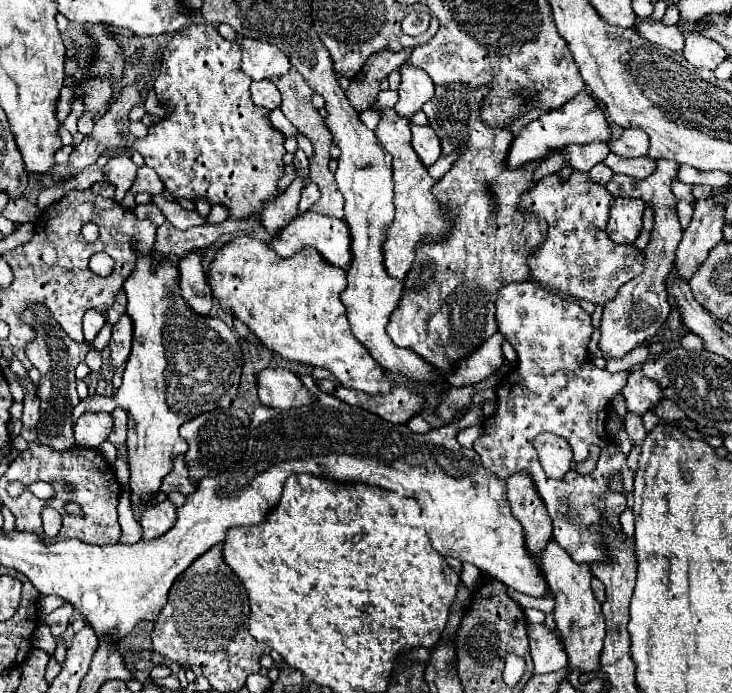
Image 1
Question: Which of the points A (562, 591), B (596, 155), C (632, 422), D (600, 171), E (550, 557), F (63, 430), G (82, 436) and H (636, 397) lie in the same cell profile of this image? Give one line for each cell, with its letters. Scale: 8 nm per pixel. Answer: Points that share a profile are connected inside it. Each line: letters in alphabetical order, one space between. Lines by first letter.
A E
B
C
D
F
G
H

